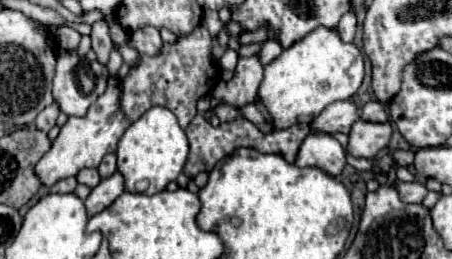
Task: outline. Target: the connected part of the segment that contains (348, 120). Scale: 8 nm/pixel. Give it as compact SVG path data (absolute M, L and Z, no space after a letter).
M338 100L332 102L310 126L320 132L344 132L348 134L352 124L360 120L360 110L352 100Z

